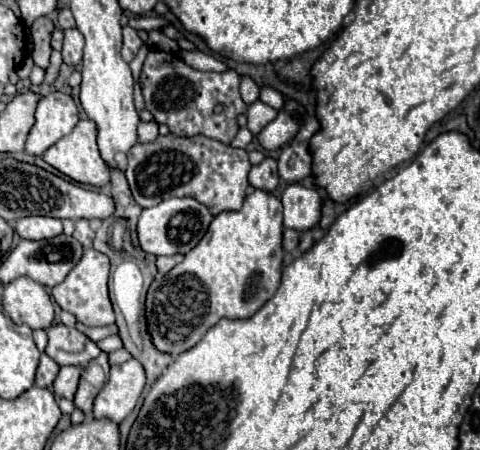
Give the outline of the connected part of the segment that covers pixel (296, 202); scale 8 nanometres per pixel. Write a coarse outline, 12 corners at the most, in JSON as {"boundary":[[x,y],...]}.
{"boundary":[[303,184],[285,188],[285,228],[303,232],[319,224],[323,202]]}

